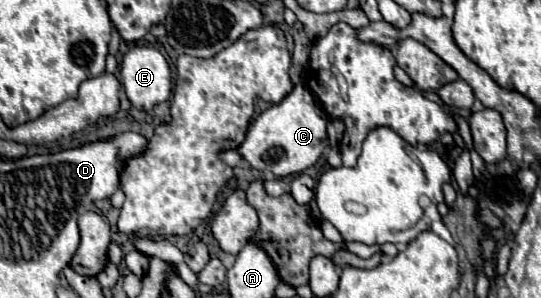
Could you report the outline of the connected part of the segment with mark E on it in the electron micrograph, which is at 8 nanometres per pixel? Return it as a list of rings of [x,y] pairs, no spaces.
[[[133,46],[123,54],[119,72],[129,102],[139,110],[151,110],[171,96],[169,64],[151,46]]]

